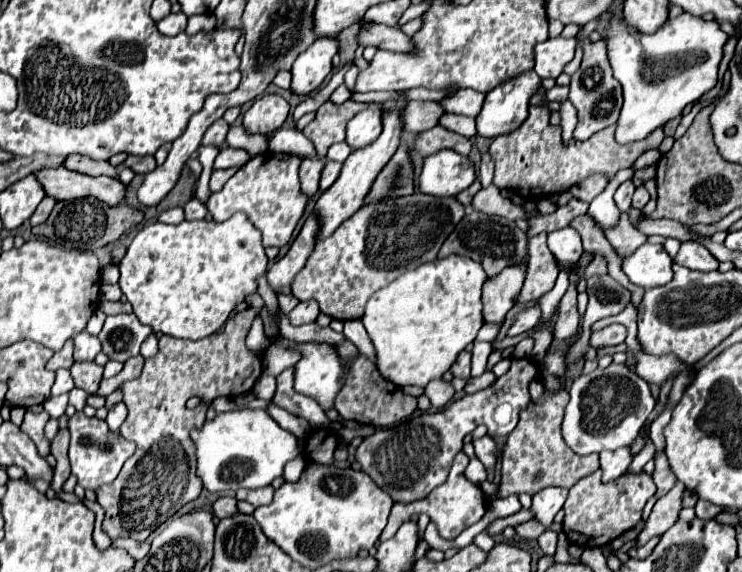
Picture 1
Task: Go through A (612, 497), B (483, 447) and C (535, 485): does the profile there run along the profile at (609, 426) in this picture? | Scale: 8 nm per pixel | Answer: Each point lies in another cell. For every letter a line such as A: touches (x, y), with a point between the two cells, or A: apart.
A: apart
B: apart
C: touches (562, 435)

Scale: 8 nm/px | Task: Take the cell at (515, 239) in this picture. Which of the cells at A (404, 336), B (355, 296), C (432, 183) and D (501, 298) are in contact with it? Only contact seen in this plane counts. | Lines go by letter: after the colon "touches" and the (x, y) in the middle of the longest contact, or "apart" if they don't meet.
A: touches (468, 258)
B: touches (451, 232)
C: apart
D: touches (506, 267)

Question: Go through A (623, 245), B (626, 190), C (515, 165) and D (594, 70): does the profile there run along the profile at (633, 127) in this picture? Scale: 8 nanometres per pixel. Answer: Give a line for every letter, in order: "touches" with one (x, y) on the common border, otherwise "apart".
A: apart
B: apart
C: touches (632, 142)
D: touches (614, 77)

